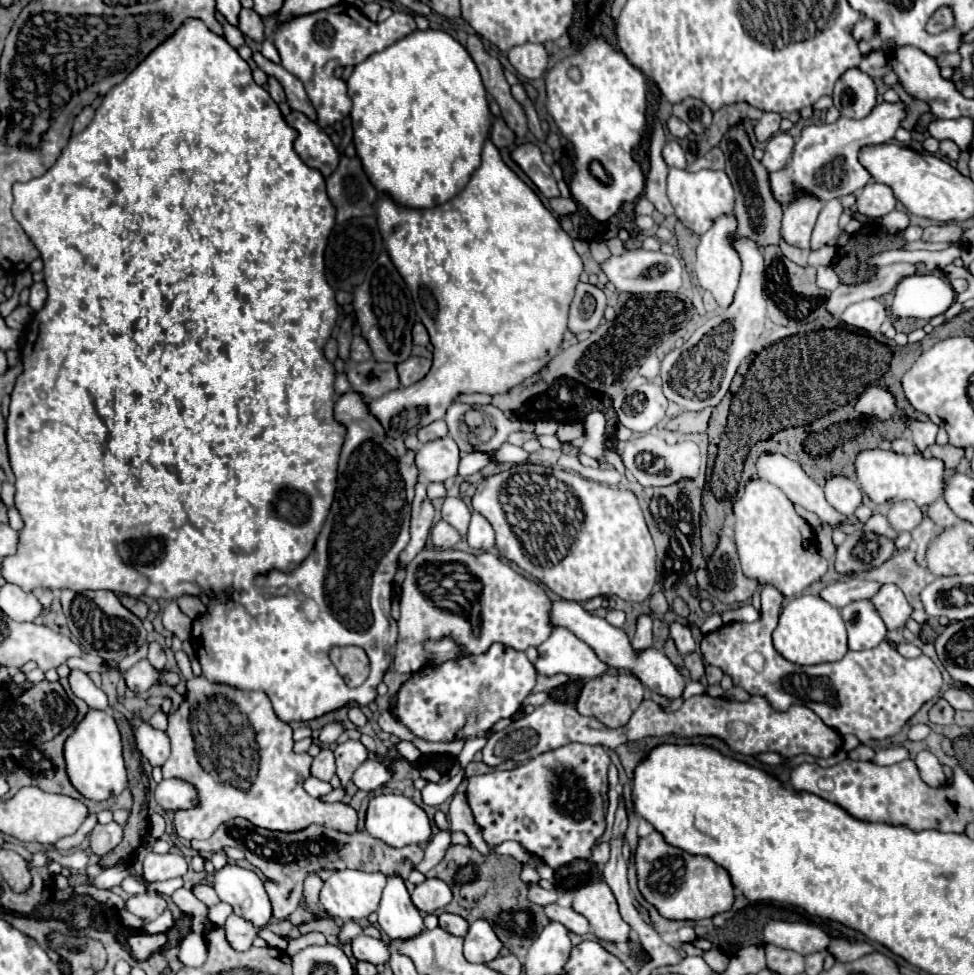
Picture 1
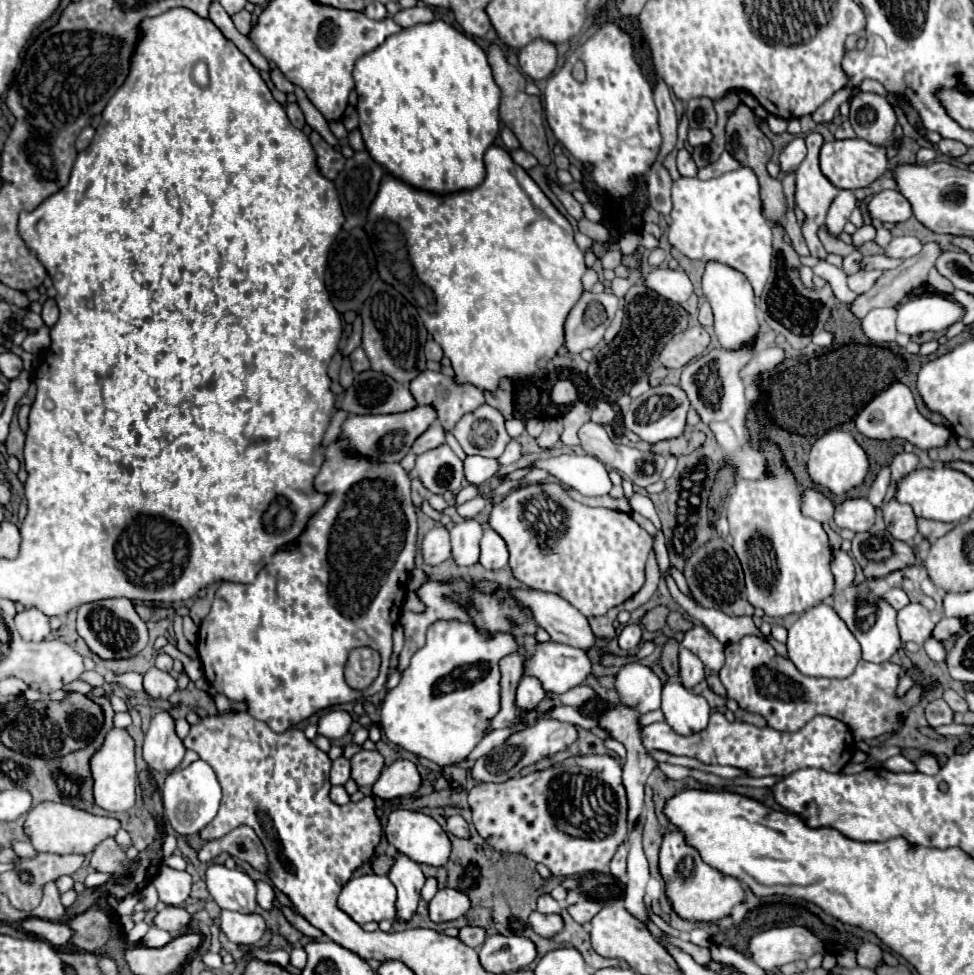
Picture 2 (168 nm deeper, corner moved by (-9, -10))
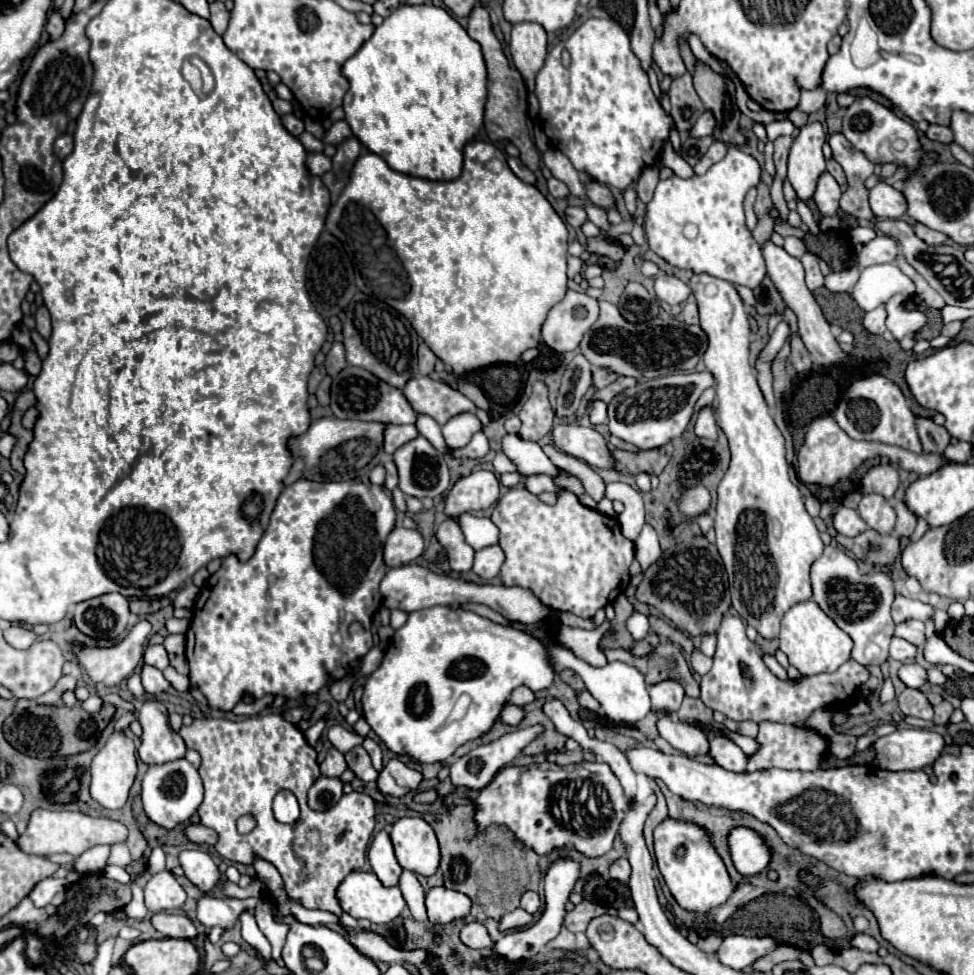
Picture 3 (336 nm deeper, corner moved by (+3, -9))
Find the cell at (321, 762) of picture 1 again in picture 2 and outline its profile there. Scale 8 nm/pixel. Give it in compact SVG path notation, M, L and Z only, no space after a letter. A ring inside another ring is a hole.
M340 756L338 760L332 762L332 770L330 770L330 784L332 786L344 786L350 780L350 760Z

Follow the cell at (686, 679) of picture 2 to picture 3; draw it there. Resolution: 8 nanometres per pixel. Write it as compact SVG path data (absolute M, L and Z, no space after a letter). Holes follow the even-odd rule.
M662 681L662 683L650 687L650 699L652 699L654 713L676 715L676 711L682 705L682 699L684 699L684 689L674 681Z

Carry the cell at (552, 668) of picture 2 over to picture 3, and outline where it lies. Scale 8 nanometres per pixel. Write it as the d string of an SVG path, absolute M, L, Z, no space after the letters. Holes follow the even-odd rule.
M434 605L434 607L426 607L426 609L418 609L418 611L412 611L408 615L408 621L396 629L396 633L392 635L392 641L386 649L386 655L380 663L380 667L368 677L366 681L366 687L364 687L364 695L362 695L362 709L364 709L364 719L368 721L368 725L372 727L372 731L386 743L386 747L398 755L410 755L422 763L438 763L438 761L446 761L460 745L468 743L468 741L474 741L478 739L480 735L488 733L488 729L496 723L502 707L508 703L510 699L510 693L520 687L520 685L526 685L530 687L532 691L542 691L542 689L548 689L552 685L552 679L554 679L554 669L548 665L546 657L544 657L544 647L538 639L534 639L532 635L528 635L526 631L520 631L520 629L514 629L510 625L500 625L500 623L494 623L486 617L480 617L472 611L464 611L462 607L458 605Z

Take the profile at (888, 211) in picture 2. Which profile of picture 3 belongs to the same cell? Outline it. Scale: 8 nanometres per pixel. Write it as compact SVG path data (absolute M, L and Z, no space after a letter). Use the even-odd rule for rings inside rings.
M880 181L870 189L870 207L882 219L898 219L906 213L906 197L902 191Z

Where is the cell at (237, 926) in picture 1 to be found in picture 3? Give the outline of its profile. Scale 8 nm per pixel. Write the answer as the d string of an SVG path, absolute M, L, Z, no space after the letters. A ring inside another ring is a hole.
M202 895L200 899L196 899L196 913L198 913L198 921L204 927L224 927L230 929L236 921L238 915L244 909L254 909L256 899L222 899L222 897L214 897L214 895Z

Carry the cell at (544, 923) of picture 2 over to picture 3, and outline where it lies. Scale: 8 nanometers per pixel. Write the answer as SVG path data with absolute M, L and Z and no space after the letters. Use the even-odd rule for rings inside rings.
M514 909L514 911L506 913L506 915L502 915L498 929L500 929L500 931L520 929L520 927L528 927L528 925L532 925L532 921L534 921L534 917L532 917L530 913L526 913L524 909Z

